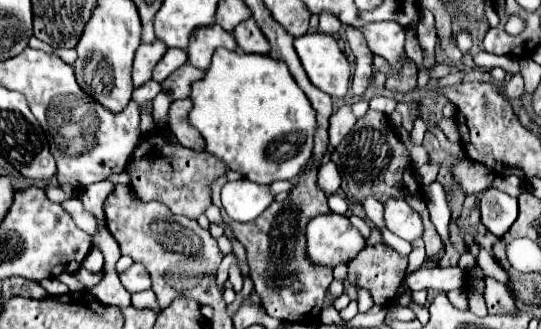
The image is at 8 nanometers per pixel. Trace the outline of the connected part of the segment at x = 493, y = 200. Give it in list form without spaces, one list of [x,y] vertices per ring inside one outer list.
[[[487,189],[481,197],[481,221],[497,237],[503,237],[517,219],[517,199],[497,189]]]

